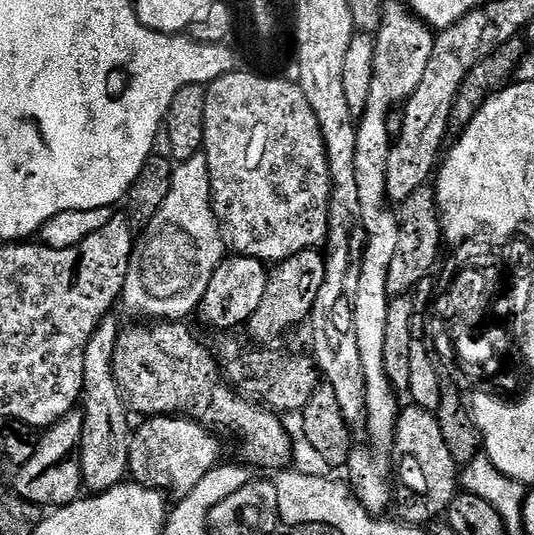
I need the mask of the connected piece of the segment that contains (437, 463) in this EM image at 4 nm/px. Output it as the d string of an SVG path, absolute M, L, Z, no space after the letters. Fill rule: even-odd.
M412 403L406 405L397 417L395 449L401 452L401 458L395 461L396 480L398 477L402 487L417 497L418 507L427 516L444 514L459 492L459 466L455 459L451 459L451 451L447 451L443 431L439 431L437 414Z

